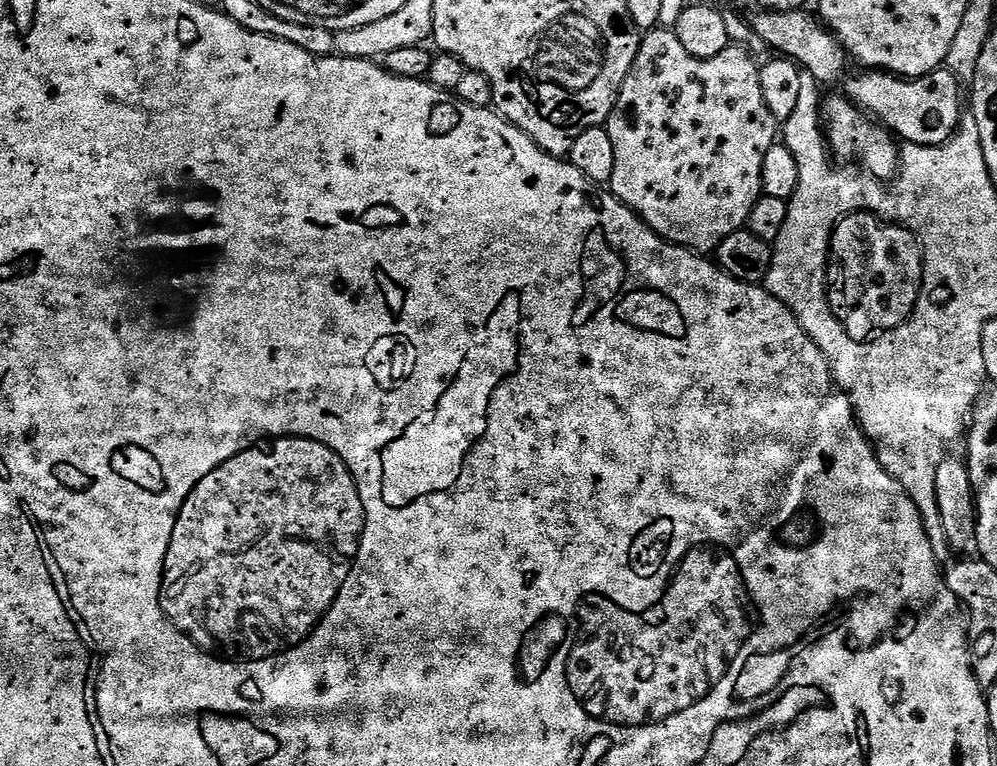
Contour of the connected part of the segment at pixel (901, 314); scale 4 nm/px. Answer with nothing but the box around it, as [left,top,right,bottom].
[828,212,924,340]

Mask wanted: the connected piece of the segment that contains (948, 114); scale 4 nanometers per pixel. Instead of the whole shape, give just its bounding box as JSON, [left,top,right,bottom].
[843,70,962,148]

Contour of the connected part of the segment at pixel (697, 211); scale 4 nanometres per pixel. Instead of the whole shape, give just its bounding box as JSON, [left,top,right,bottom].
[606,26,778,254]

